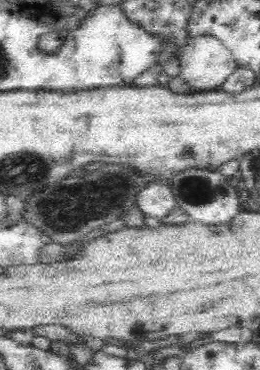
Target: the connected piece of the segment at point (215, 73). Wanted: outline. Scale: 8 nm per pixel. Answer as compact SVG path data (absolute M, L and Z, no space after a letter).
M213 35L190 36L179 53L181 79L191 86L192 91L209 92L219 90L223 81L238 67L233 54Z

